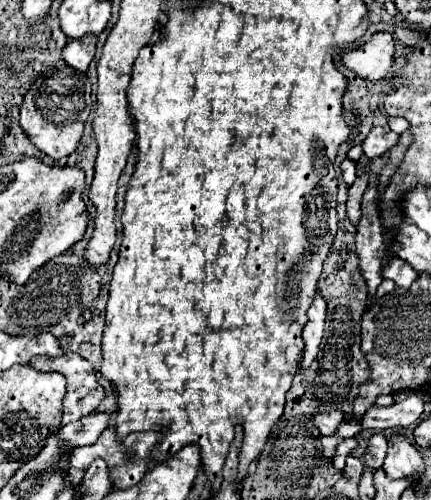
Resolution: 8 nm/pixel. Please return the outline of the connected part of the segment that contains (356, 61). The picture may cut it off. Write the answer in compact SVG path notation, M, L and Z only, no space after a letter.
M376 32L360 48L344 50L340 60L356 76L378 82L394 68L394 38L388 32Z

